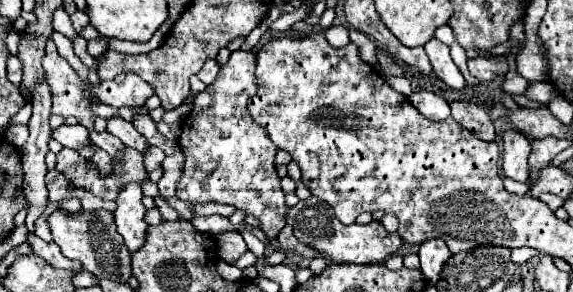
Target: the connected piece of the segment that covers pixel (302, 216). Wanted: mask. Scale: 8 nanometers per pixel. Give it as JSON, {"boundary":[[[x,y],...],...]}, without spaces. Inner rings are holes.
{"boundary":[[[311,197],[307,201],[299,201],[295,207],[291,207],[289,217],[287,217],[287,225],[293,227],[295,237],[299,241],[303,241],[303,245],[317,249],[323,257],[327,257],[335,263],[355,263],[355,265],[381,263],[403,247],[403,239],[397,233],[395,233],[395,239],[389,237],[389,233],[383,229],[383,225],[379,221],[371,221],[367,225],[357,225],[357,223],[343,225],[335,217],[333,209],[317,197]]]}

